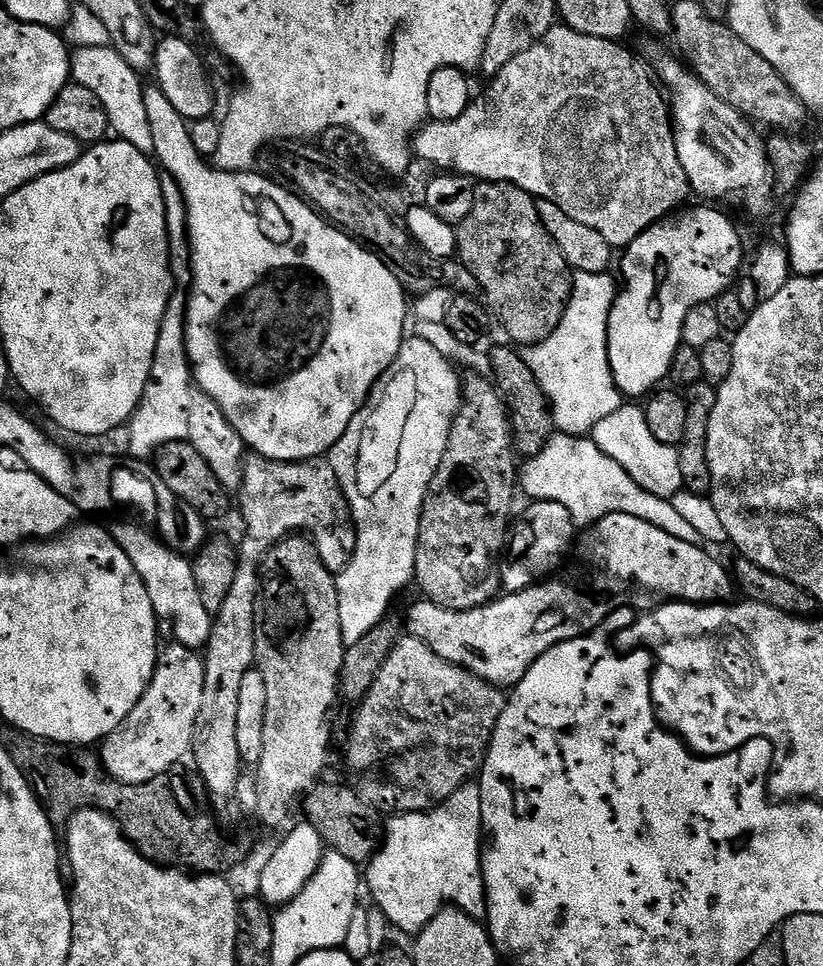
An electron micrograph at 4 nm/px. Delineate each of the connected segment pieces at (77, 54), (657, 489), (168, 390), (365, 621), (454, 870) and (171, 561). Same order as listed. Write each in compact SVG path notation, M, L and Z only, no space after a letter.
M111 46L77 47L71 53L71 57L71 79L75 83L86 86L86 90L92 91L98 98L98 102L102 102L108 115L111 131L119 139L130 142L130 146L134 146L140 152L151 153L150 122L146 116L146 102L144 101L145 85L140 84L141 77L124 61L122 54L118 54Z
M621 403L620 408L614 410L614 414L602 418L602 422L594 426L590 438L596 443L598 450L602 450L604 456L614 458L614 462L618 462L622 470L626 470L626 474L630 474L630 478L634 478L634 482L642 486L642 490L655 496L676 498L684 488L679 447L658 442L658 438L650 434L650 426L646 426L643 407L635 408L632 404L635 403Z
M168 173L160 178L164 205L167 214L168 254L171 262L173 289L171 300L163 315L159 330L158 346L155 347L154 362L151 366L151 381L144 388L139 407L129 420L128 438L130 452L136 458L151 459L157 450L172 441L187 440L190 430L190 406L194 395L193 375L185 346L185 322L188 302L193 284L192 248L188 237L188 212L185 210L184 196L177 182Z
M419 338L405 339L394 362L373 386L368 401L360 407L358 414L354 414L346 434L342 434L327 453L326 459L334 474L338 474L338 482L352 510L352 523L356 526L356 549L352 561L336 576L345 645L362 642L362 638L366 638L366 634L370 634L370 630L389 615L392 599L407 584L413 583L424 499L448 449L452 423L462 403L462 376L455 370L453 361L438 354L430 342Z
M469 782L450 794L446 802L428 812L396 814L387 821L384 842L380 851L368 861L368 888L372 891L375 907L383 910L389 923L410 936L419 933L446 906L461 908L466 914L480 918L488 911L484 899L484 870L482 867L482 794L480 785Z
M120 524L117 528L113 527L111 533L130 562L134 562L134 570L138 570L146 586L146 594L150 594L157 617L161 621L168 620L172 627L171 639L187 648L203 649L212 639L214 616L206 610L206 606L202 606L202 594L192 569L193 561L169 548L155 531L147 532L136 524Z

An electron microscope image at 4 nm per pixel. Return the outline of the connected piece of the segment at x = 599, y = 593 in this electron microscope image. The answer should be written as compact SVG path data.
M610 514L595 521L589 528L592 529L584 537L581 535L575 545L572 565L570 560L559 574L533 584L531 588L501 595L490 604L465 612L455 612L438 606L433 600L420 598L408 612L407 635L430 646L430 650L434 650L434 654L438 654L438 658L442 658L447 664L459 664L480 680L508 690L528 673L530 666L534 666L534 662L542 658L542 654L562 642L579 640L580 637L597 631L603 625L600 623L607 616L614 615L619 608L651 610L669 602L715 604L727 601L731 597L728 595L734 592L734 580L729 569L727 572L710 553L703 552L700 544L682 542L682 538L674 538L674 534L666 534L666 530L642 518L634 518L634 514Z

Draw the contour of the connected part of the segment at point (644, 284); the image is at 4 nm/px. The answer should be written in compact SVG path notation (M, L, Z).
M704 207L708 208L692 208L689 212L680 210L664 217L638 234L638 238L634 238L634 242L623 249L625 288L623 284L619 289L608 319L608 361L614 374L614 382L625 397L647 397L653 389L660 386L655 384L669 379L674 354L684 339L682 326L686 322L686 314L690 314L690 310L694 310L699 304L715 302L723 292L729 291L741 275L740 267L743 264L745 267L744 244L740 241L740 232L732 225L731 218L723 216L716 209L719 207Z

